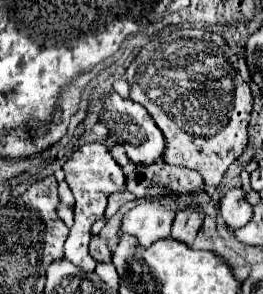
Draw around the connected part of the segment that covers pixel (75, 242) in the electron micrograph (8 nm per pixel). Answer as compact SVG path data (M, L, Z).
M101 143L83 145L79 151L75 151L67 159L67 163L63 165L63 171L67 175L65 181L69 183L69 187L75 195L75 201L77 201L75 203L75 225L71 227L71 233L65 243L65 257L69 261L73 261L79 269L85 269L85 273L89 273L89 271L95 271L95 261L87 251L89 239L91 239L91 225L103 217L109 195L125 189L125 173L121 169L121 165L111 157L109 149Z

